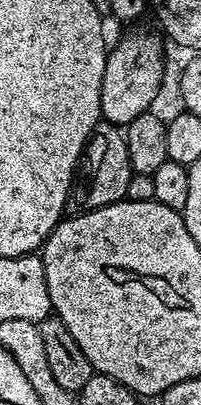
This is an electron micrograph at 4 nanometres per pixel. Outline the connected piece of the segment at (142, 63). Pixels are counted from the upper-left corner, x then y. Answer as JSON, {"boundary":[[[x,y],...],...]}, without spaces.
{"boundary":[[[133,30],[108,51],[101,84],[101,116],[126,126],[146,113],[159,90],[163,70],[163,42],[147,30]]]}

